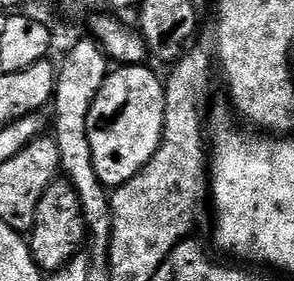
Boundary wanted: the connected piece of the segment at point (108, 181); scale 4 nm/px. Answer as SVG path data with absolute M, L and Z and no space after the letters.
M141 63L113 68L90 107L90 155L94 155L94 171L98 171L98 179L102 179L110 191L134 179L134 175L154 159L154 151L158 151L164 134L165 82L161 78L159 81L155 71L146 66Z

